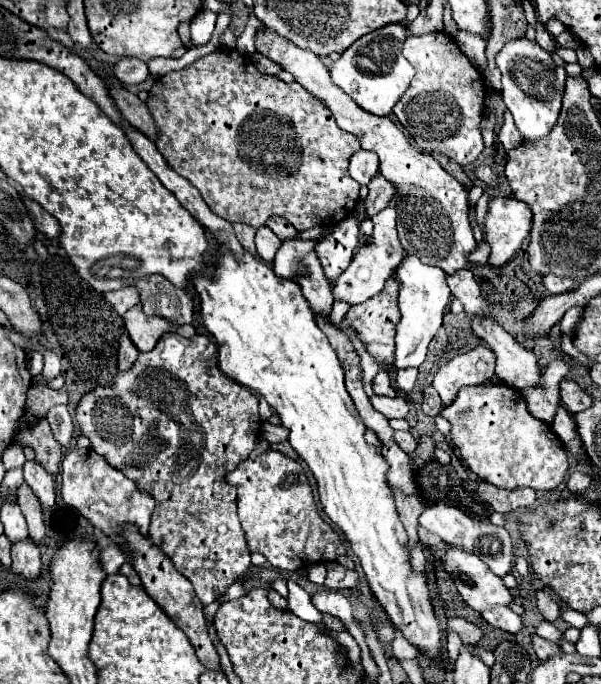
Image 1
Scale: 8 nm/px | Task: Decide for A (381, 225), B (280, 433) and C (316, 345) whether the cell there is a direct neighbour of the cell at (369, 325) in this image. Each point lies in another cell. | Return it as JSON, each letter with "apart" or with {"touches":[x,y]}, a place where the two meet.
{"A":{"touches":[373,294]},"B":"apart","C":"apart"}

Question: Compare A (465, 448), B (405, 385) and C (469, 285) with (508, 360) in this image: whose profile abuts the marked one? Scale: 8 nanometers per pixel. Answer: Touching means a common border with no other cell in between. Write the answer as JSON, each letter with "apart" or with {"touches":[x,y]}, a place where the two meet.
{"A":{"touches":[507,383]},"B":"apart","C":{"touches":[480,316]}}

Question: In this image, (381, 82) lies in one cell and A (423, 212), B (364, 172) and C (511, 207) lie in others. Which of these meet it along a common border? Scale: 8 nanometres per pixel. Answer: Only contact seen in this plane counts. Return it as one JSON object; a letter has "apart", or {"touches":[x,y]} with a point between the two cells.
{"A":{"touches":[350,96]},"B":"apart","C":"apart"}

